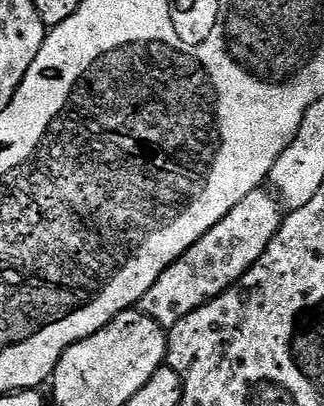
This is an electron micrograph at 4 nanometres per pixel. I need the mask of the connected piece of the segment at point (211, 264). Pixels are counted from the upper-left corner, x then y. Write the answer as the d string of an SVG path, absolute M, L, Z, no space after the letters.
M258 189L247 193L247 197L243 197L243 201L239 201L239 205L235 205L219 225L211 225L211 229L207 229L207 233L203 233L187 253L183 253L183 257L163 269L159 281L143 293L139 310L160 327L168 329L187 317L187 313L210 303L215 296L222 295L228 287L238 283L253 268L255 261L263 257L267 245L281 228L282 204L276 194L266 191Z

